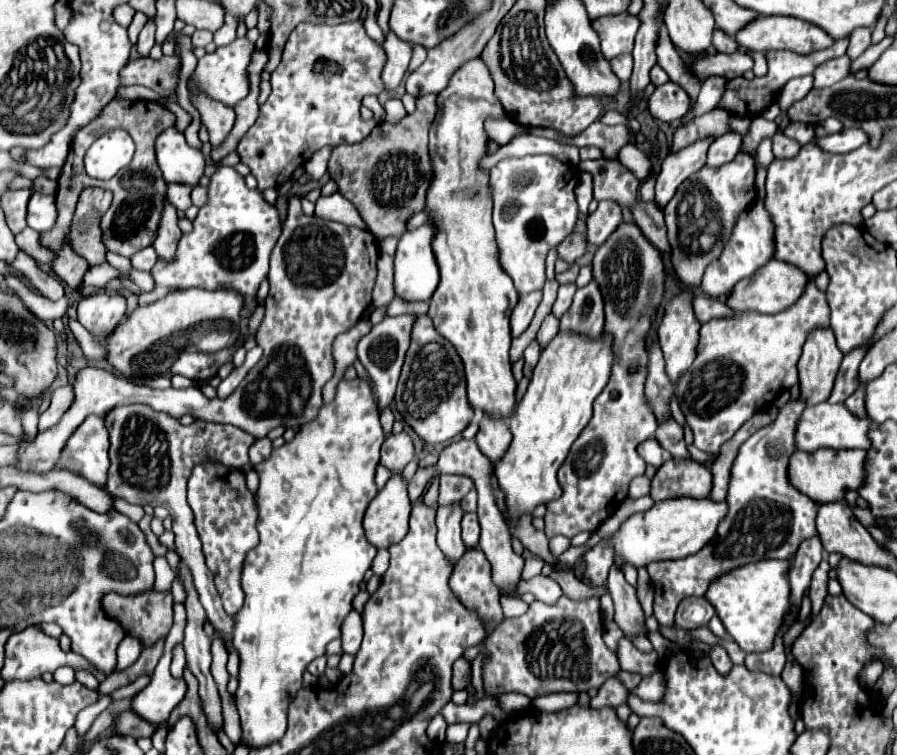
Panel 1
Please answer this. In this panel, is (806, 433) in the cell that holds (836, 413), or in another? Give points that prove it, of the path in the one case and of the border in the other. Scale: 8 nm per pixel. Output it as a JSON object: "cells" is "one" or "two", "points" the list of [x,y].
{"cells":"one","points":[[820,425]]}

